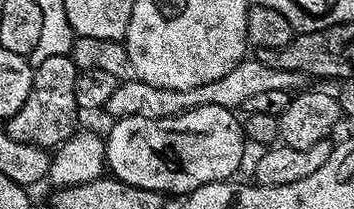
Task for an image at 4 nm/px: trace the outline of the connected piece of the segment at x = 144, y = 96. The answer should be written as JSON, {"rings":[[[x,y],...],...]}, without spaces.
{"rings":[[[244,57],[237,66],[229,69],[229,73],[225,73],[225,77],[221,77],[217,81],[209,81],[209,85],[197,85],[197,89],[157,89],[137,78],[120,82],[119,87],[113,89],[113,97],[109,97],[105,108],[106,114],[111,114],[112,120],[125,117],[164,119],[205,105],[221,105],[239,109],[242,108],[245,101],[249,101],[249,97],[255,96],[256,93],[265,93],[269,89],[281,89],[295,93],[304,86],[304,76],[298,75],[295,71],[282,71],[280,67],[274,66],[270,62],[262,63],[259,59],[251,58]]]}

